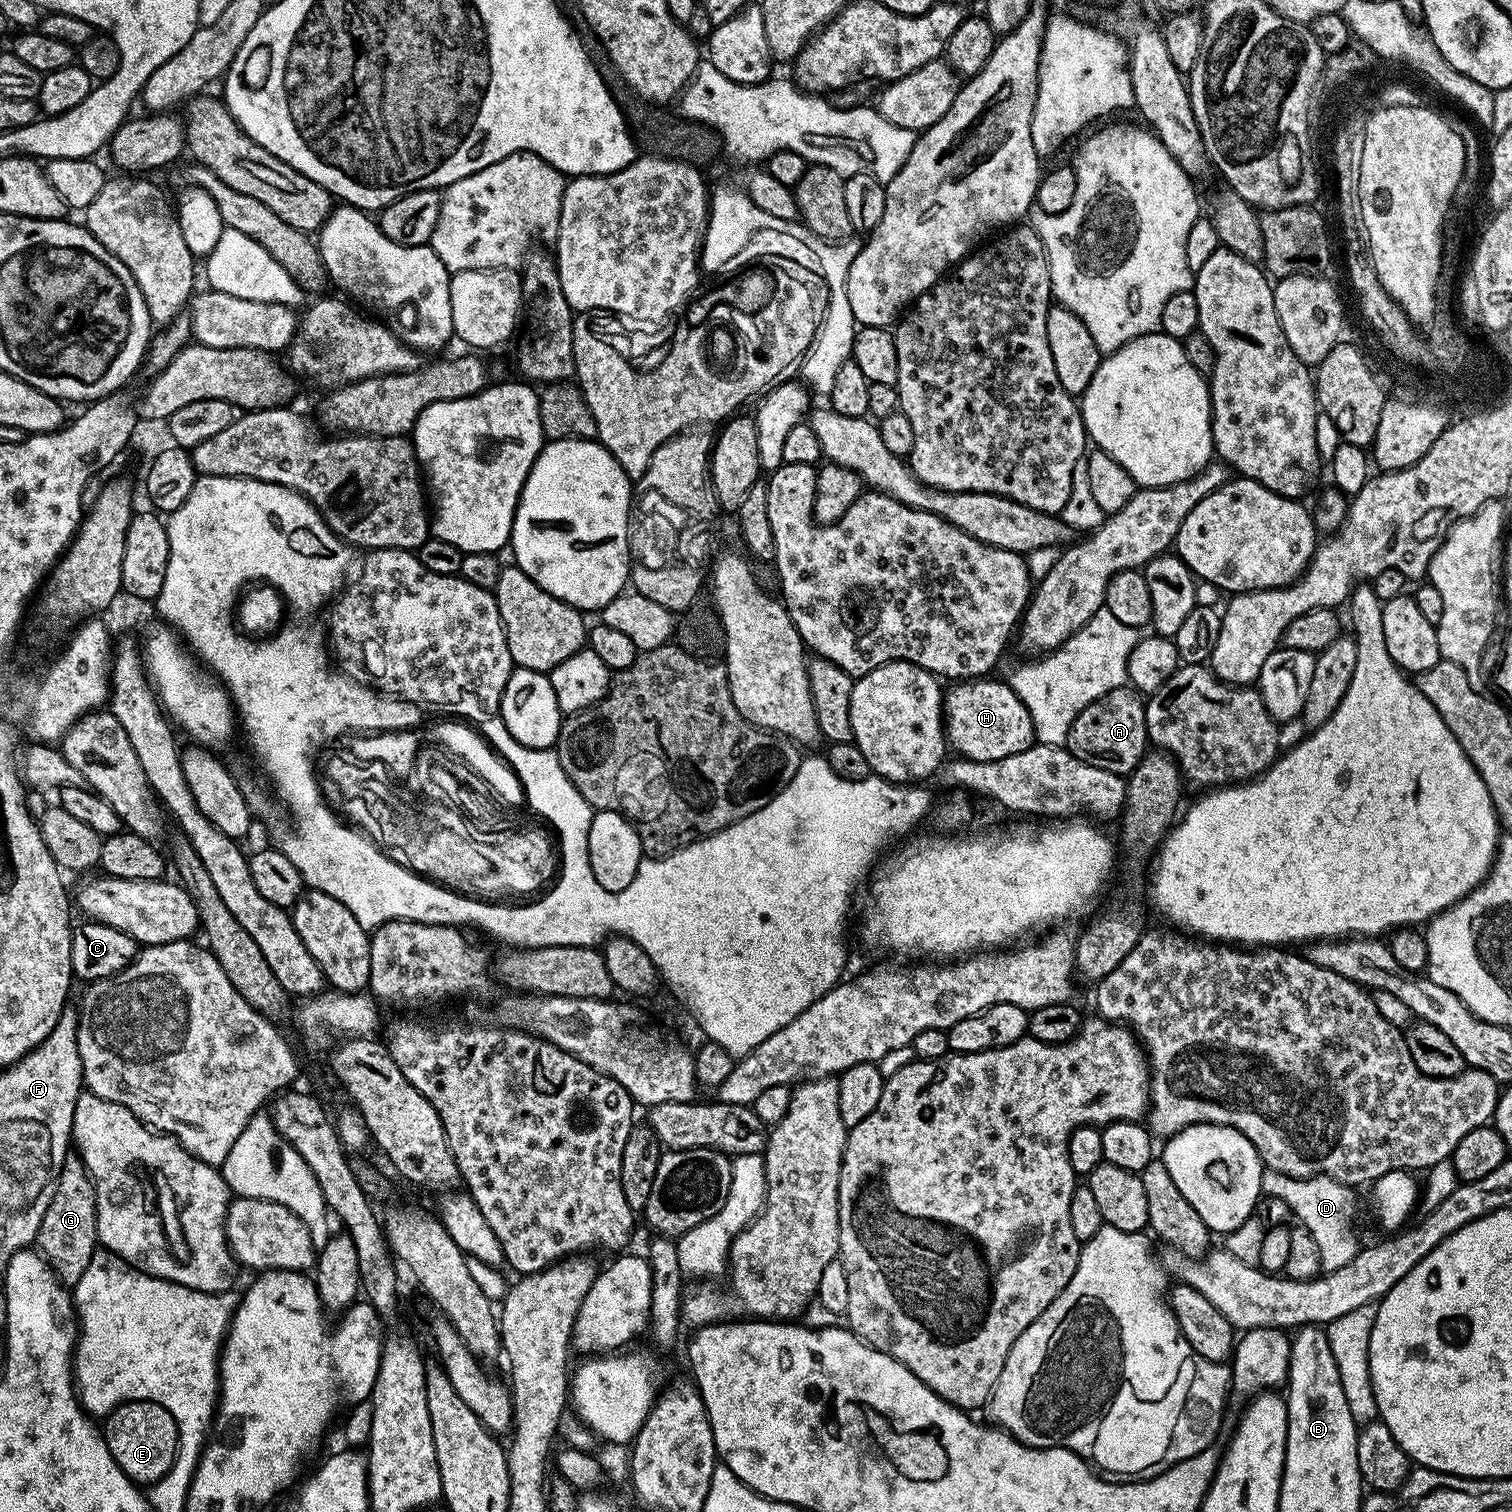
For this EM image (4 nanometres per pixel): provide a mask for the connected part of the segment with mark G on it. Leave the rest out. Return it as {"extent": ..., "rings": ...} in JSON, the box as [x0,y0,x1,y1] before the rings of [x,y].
{"extent":[34,1154,96,1286],"rings":[[[70,1154],[64,1159],[62,1170],[58,1174],[58,1182],[54,1190],[54,1198],[50,1206],[39,1217],[34,1237],[39,1251],[52,1267],[52,1271],[65,1286],[74,1286],[82,1274],[86,1274],[86,1266],[90,1266],[90,1258],[96,1252],[96,1181],[88,1173],[88,1168],[79,1155]]]}

